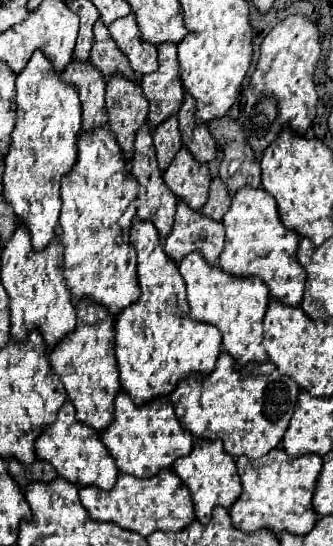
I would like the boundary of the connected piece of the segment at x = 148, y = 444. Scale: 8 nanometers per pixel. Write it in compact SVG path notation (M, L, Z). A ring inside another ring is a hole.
M120 392L116 396L114 422L100 434L100 438L112 454L118 470L138 478L150 478L160 470L172 468L172 462L176 458L188 456L192 452L194 442L192 434L188 434L188 430L182 430L168 398L158 398L138 408L126 392Z

